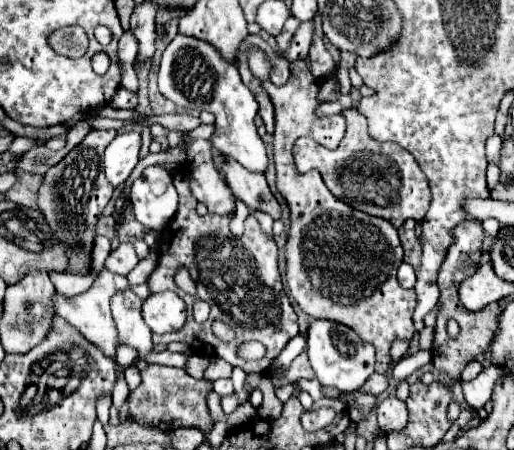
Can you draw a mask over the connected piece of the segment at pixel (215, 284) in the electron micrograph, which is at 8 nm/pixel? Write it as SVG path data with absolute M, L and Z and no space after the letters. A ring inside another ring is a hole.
M188 167L178 169L174 173L174 179L176 179L176 191L180 193L180 205L178 205L176 217L172 219L172 223L176 223L174 235L166 253L160 255L156 269L148 279L148 287L152 293L174 291L176 295L180 295L186 303L188 319L184 327L176 333L154 335L154 343L168 345L170 341L180 341L190 345L194 353L216 355L232 365L238 365L246 373L266 371L270 361L284 349L284 345L298 335L296 313L280 281L276 241L262 233L256 217L246 217L246 231L242 233L242 237L232 237L230 221L234 215L214 215L214 213L208 213L204 217L198 215L196 211L198 201L190 191L190 169ZM180 267L186 267L190 271L196 283L196 299L204 299L212 307L206 323L196 323L192 319L192 295L184 293L174 281L174 273ZM214 319L222 319L234 331L238 331L234 343L222 343L212 335L210 325ZM246 341L264 343L266 355L258 361L244 361L242 357L238 357L236 355L238 343L246 343Z

